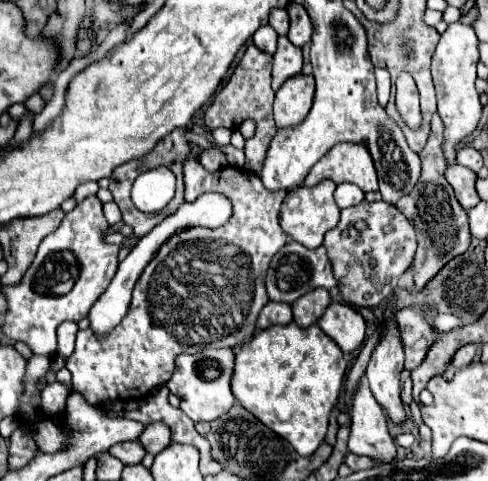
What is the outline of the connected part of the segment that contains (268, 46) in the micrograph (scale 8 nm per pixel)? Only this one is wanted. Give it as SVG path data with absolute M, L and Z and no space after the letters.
M261 26L255 34L253 34L253 44L263 50L263 52L269 52L273 54L275 48L277 48L277 32L273 32L273 28L267 26Z

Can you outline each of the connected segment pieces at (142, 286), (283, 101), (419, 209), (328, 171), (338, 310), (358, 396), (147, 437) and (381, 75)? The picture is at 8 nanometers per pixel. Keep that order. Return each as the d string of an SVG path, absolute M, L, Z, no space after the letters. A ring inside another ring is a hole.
M189 158L189 162L185 164L185 190L187 190L187 194L191 194L189 190L195 190L195 194L197 194L197 190L199 190L199 194L203 194L203 192L221 192L221 194L227 194L229 198L231 198L231 202L233 202L233 216L229 218L229 222L227 224L223 224L223 226L219 226L219 228L215 228L215 230L209 230L209 228L189 228L189 230L181 230L181 232L177 232L175 236L171 236L163 246L161 246L161 250L155 254L155 258L149 262L149 266L145 268L145 272L141 274L141 278L139 278L139 282L137 282L137 286L135 286L135 290L133 290L133 300L131 300L131 306L129 306L129 312L127 312L127 316L121 320L121 324L109 334L109 336L105 336L105 338L95 338L93 336L93 331L88 328L85 330L79 330L76 336L75 347L78 350L78 354L73 354L73 358L69 358L69 364L67 364L67 368L72 375L72 390L79 392L79 394L83 394L83 396L91 396L91 398L85 398L89 404L101 404L103 400L107 400L107 398L117 398L117 400L143 400L143 396L147 396L153 388L157 388L157 386L163 386L163 384L167 384L169 380L171 380L171 376L173 376L173 372L175 372L175 358L179 356L179 354L195 354L195 352L201 352L201 350L205 350L205 348L237 348L237 346L241 346L241 344L245 344L251 336L253 336L253 332L255 332L255 322L257 322L257 316L259 316L259 312L261 312L261 308L269 302L269 296L267 296L267 292L265 292L265 280L263 280L263 276L265 276L265 272L269 270L269 264L271 264L271 258L281 250L281 246L285 246L287 244L287 234L281 230L281 226L279 226L279 206L281 206L281 202L283 202L283 198L285 198L285 190L279 190L279 192L271 192L271 190L267 190L263 184L261 184L261 178L259 176L253 176L251 172L247 172L247 170L241 170L241 168L231 168L231 166L227 166L227 168L223 168L223 170L217 170L217 172L207 172L201 164L199 164L199 160L197 158ZM193 260L207 260L207 262L211 262L211 264L219 264L219 266L223 266L225 268L225 276L227 276L227 280L229 280L229 300L223 300L221 296L217 296L217 286L205 286L205 284L199 284L197 280L187 280L187 276L189 274L193 274L193 276L197 276L197 274L201 274L201 272L197 272L197 270L193 270L191 268L191 262Z
M297 74L285 80L275 94L273 116L275 116L277 128L293 128L301 124L311 110L313 96L315 96L313 76Z
M435 113L434 118L431 119L431 133L427 144L419 152L421 166L423 166L419 186L415 186L409 196L405 196L403 200L399 200L395 204L415 224L415 230L417 230L417 254L415 254L415 262L413 262L415 290L421 290L451 258L463 254L471 244L467 212L457 202L453 188L449 186L449 182L443 176L447 170L445 154L441 150L441 144L445 140L444 130L445 126L440 116Z
M351 142L337 144L311 168L303 184L315 186L325 178L335 180L337 184L339 182L357 184L363 192L377 190L375 164L365 144L351 144Z
M331 302L321 320L319 328L337 342L337 346L349 354L365 340L365 320L345 302Z
M361 380L353 392L351 420L349 452L371 456L377 462L393 462L397 454L395 440L387 430L385 412L377 400L373 400L369 388L365 388L365 380Z
M155 422L155 424L149 424L145 428L145 432L139 436L139 442L149 454L157 456L171 442L171 432L165 424Z
M375 68L375 78L377 78L377 96L379 96L379 104L385 106L387 100L389 100L389 88L391 88L389 72L385 72L383 68Z

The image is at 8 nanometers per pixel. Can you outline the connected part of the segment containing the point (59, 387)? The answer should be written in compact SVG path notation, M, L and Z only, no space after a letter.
M55 382L51 386L45 386L45 390L41 392L41 406L43 406L45 416L47 418L59 416L65 410L67 396L69 396L69 390L59 382Z

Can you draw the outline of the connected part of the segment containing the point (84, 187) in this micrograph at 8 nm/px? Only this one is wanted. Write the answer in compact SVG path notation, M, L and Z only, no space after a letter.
M85 182L85 184L81 184L81 186L75 190L73 198L75 198L75 202L77 202L77 204L81 204L81 202L83 202L87 196L97 194L97 190L99 190L97 182Z

